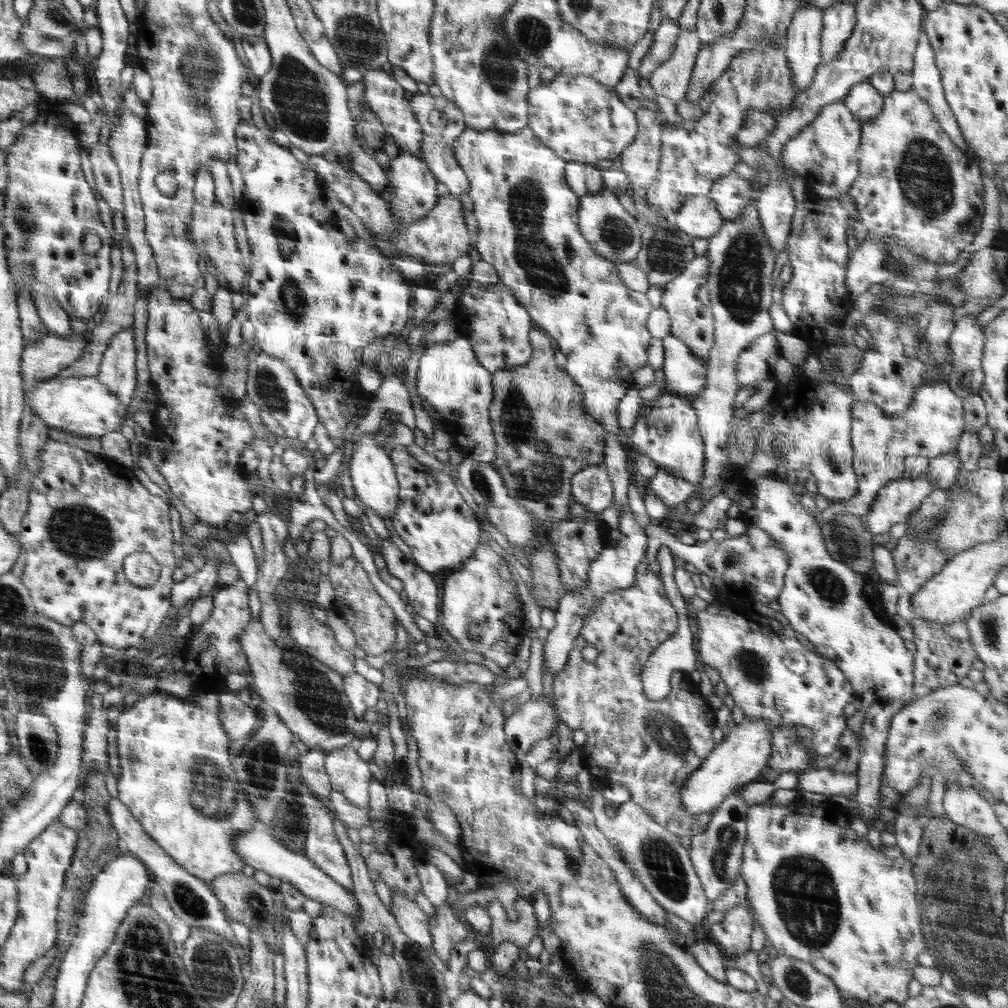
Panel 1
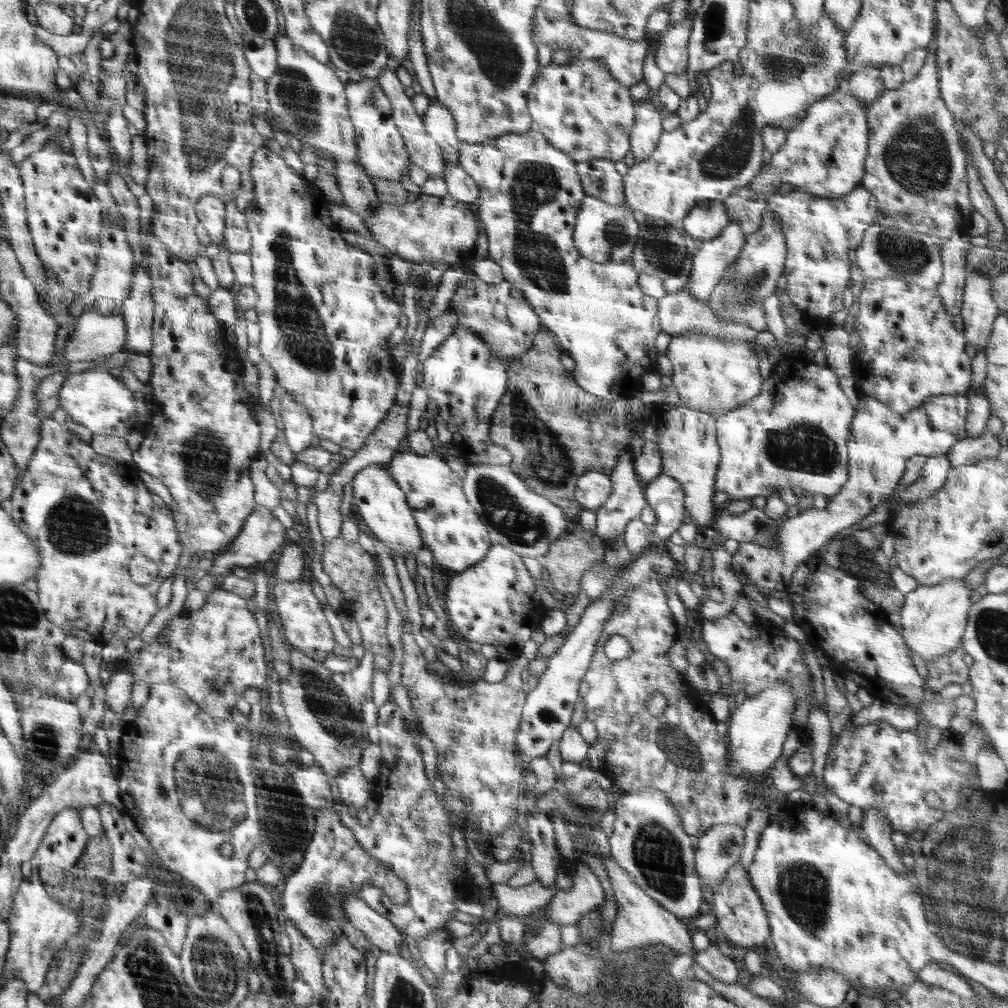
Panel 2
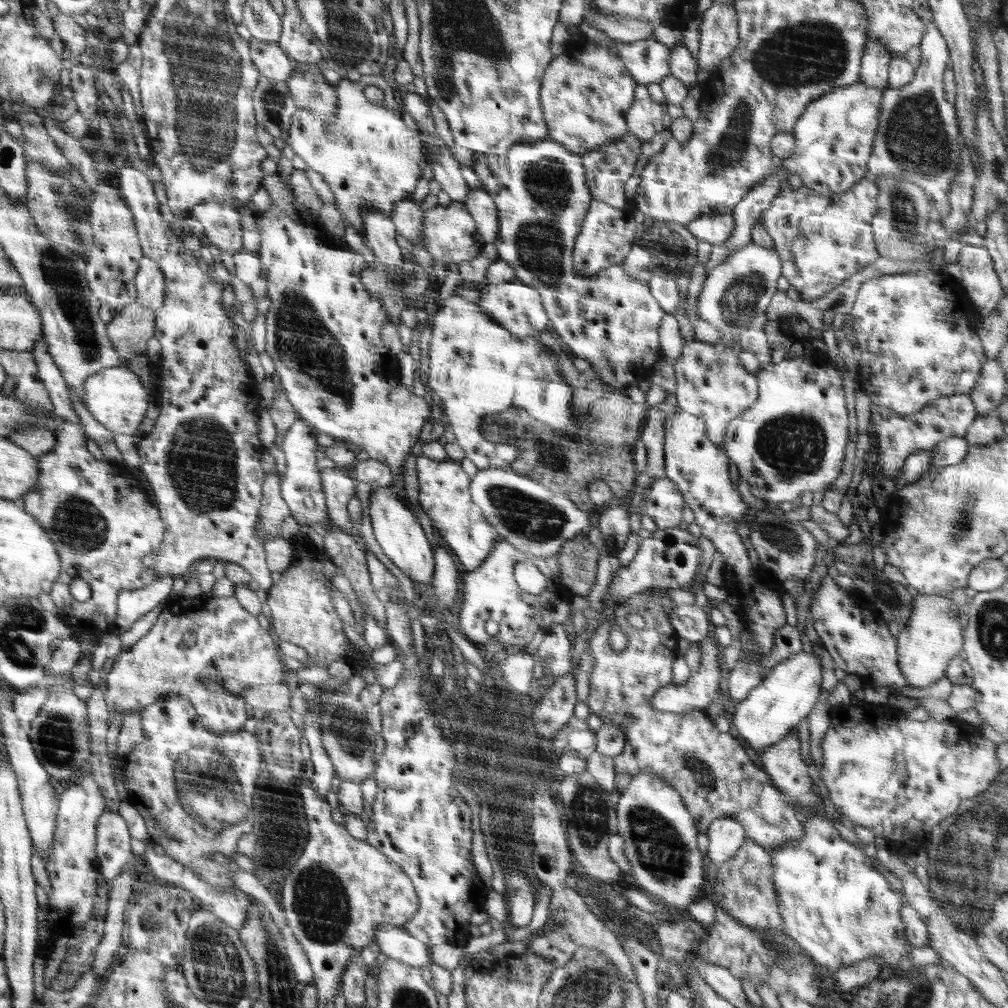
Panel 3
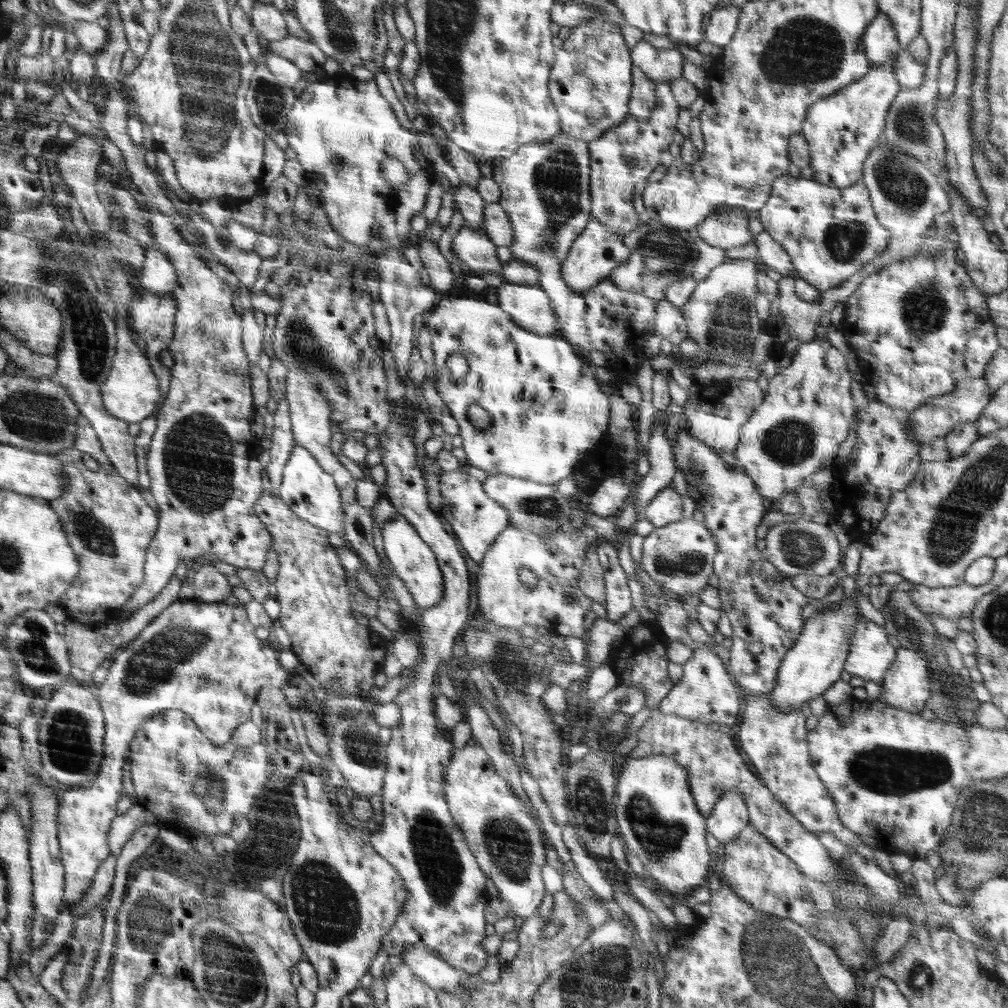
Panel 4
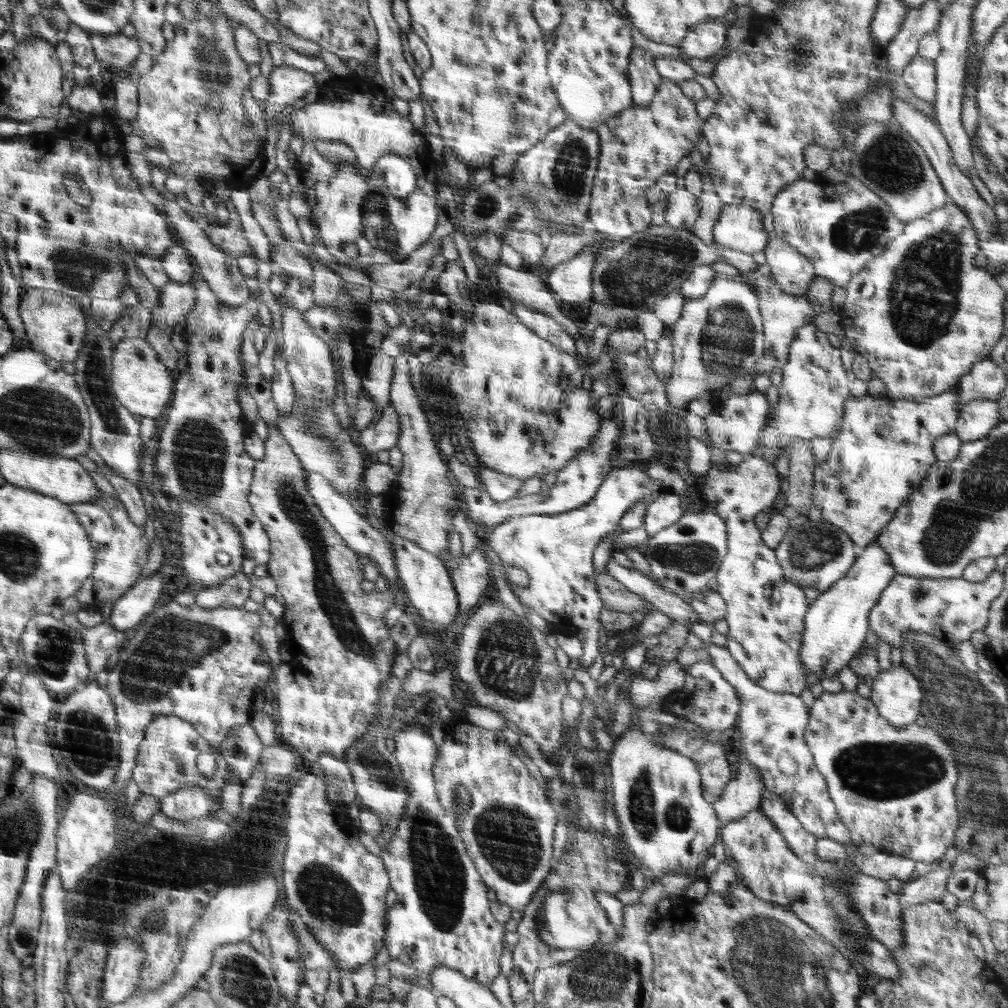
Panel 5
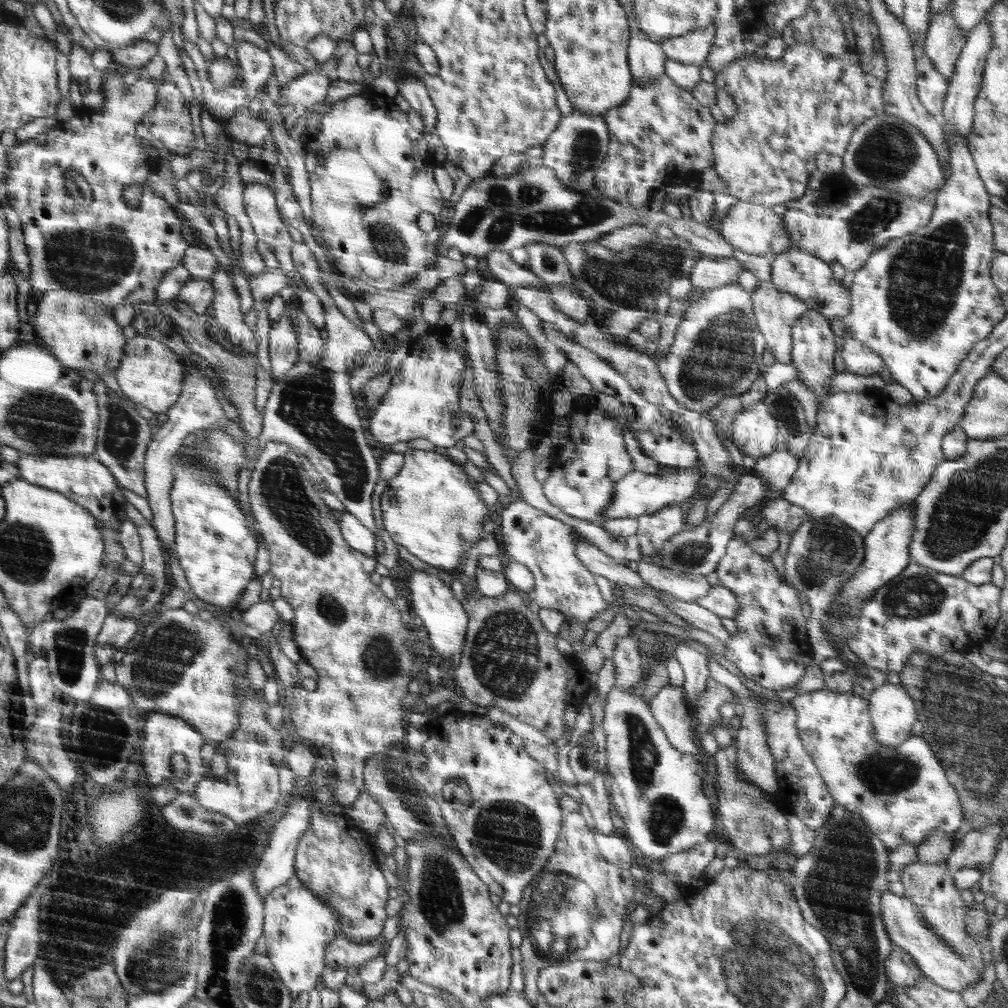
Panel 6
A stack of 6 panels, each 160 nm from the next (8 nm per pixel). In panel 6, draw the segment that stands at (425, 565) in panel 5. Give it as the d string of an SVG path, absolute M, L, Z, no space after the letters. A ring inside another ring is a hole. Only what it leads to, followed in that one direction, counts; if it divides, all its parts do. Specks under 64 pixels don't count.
M416 569L409 581L408 588L411 592L412 610L415 612L415 616L422 619L422 627L429 635L428 640L432 642L432 649L440 654L444 660L452 660L455 654L462 652L462 647L466 642L469 624L468 613L450 586L447 586L438 576Z

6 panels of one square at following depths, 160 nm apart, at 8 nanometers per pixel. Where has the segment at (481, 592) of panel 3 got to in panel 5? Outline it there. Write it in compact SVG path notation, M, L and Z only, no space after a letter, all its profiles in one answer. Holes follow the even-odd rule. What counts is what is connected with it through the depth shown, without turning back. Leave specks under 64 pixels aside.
M635 464L633 466L628 466L628 467L614 467L605 477L603 480L603 483L598 487L598 490L596 491L596 494L594 495L594 498L591 500L590 503L588 503L587 505L584 505L583 507L580 508L575 508L574 510L571 511L566 511L566 512L561 512L558 514L540 514L540 513L536 513L534 515L530 515L530 516L510 516L508 520L505 520L502 524L499 524L498 526L495 526L492 530L492 532L489 535L488 538L488 544L490 545L490 548L492 548L492 550L494 550L494 552L496 552L496 554L498 554L498 558L500 558L500 560L502 560L502 566L504 566L504 574L507 574L507 572L510 570L511 566L515 566L516 568L522 568L522 570L525 570L527 572L527 575L529 576L529 583L527 587L517 587L516 585L512 585L509 583L509 585L511 586L511 590L513 591L513 593L515 594L515 597L519 600L519 602L521 602L521 604L525 604L526 606L528 606L528 608L531 608L532 610L534 610L535 615L537 616L542 616L542 618L544 618L544 620L546 620L546 622L548 622L548 627L549 627L549 632L552 633L555 636L558 635L565 635L565 636L574 636L574 638L578 638L578 640L580 640L580 643L582 644L582 648L583 648L583 654L582 654L582 659L580 660L580 667L584 668L585 670L588 670L588 668L590 668L590 666L592 666L592 664L594 664L594 662L596 662L599 658L602 657L603 654L603 648L604 648L604 644L605 644L605 639L606 639L606 635L604 634L603 631L603 626L600 622L600 610L602 610L602 608L605 608L605 606L603 605L602 600L600 600L600 595L599 592L597 591L596 588L596 583L595 583L595 572L594 569L592 567L592 564L594 564L594 562L592 561L592 555L593 552L598 544L598 542L600 542L600 540L602 540L603 536L608 533L608 532L612 532L614 531L619 522L620 519L622 518L622 516L624 516L624 513L633 505L636 503L646 503L646 504L650 504L660 493L663 493L664 489L662 488L662 486L660 485L660 483L658 481L656 481L656 479L652 479L651 477L649 477L646 472L640 470L640 468Z

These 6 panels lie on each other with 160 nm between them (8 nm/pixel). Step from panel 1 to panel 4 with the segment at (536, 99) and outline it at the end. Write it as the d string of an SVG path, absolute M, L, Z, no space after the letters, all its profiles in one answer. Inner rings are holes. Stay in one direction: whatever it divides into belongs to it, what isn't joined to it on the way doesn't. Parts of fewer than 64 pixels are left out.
M589 4L593 20L583 20L572 28L563 47L555 51L555 63L551 66L547 84L551 99L560 119L560 130L566 136L590 143L608 129L625 121L632 90L631 48L626 45L620 27L610 21L604 11Z

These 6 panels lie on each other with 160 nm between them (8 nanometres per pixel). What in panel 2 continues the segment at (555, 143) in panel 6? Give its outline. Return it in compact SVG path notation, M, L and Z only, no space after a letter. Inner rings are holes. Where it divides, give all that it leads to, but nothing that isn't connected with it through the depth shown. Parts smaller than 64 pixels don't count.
M534 128L522 134L508 133L507 135L500 135L498 139L482 141L482 144L460 143L458 150L459 166L476 182L478 189L480 189L477 212L478 216L480 216L480 222L484 223L482 226L484 226L484 232L486 232L488 238L488 257L500 266L505 281L515 285L516 289L520 290L520 293L524 295L526 303L538 315L544 329L556 335L562 352L574 359L576 367L572 375L580 385L580 388L596 396L596 398L602 399L605 404L611 404L618 399L626 399L639 394L643 390L643 382L641 381L643 374L652 373L656 370L658 354L660 354L655 347L656 336L661 331L657 319L657 300L642 292L640 285L638 285L638 273L634 270L631 261L599 263L584 258L577 251L573 243L573 232L581 200L584 199L586 193L582 189L580 176L578 176L578 171L576 171L576 161L572 160L564 152L561 152L561 150L552 147L546 140L546 137Z

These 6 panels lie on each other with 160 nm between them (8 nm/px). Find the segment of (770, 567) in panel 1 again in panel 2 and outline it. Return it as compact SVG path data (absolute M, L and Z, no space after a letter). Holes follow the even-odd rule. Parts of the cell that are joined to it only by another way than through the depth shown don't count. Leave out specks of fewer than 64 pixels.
M965 393L953 395L936 395L926 399L919 407L906 414L898 414L878 399L864 397L864 402L855 406L855 415L851 422L851 436L847 442L849 454L848 480L840 492L829 498L824 510L803 509L797 516L786 519L777 532L777 547L762 548L753 542L742 542L738 551L733 554L732 566L735 577L745 583L750 582L758 593L767 595L775 590L787 588L792 580L796 567L809 556L820 550L837 533L860 522L868 516L881 502L888 500L905 471L906 461L911 456L927 457L947 453L959 440L966 439L966 419L968 416L968 399Z

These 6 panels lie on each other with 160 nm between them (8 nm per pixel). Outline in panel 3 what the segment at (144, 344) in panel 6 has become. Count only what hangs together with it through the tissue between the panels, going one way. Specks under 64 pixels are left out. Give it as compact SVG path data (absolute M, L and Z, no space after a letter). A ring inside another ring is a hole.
M126 366L105 368L86 380L84 391L86 391L86 399L83 400L83 404L88 412L110 431L114 438L117 435L136 435L136 428L140 426L148 410L148 394L132 370L128 370Z

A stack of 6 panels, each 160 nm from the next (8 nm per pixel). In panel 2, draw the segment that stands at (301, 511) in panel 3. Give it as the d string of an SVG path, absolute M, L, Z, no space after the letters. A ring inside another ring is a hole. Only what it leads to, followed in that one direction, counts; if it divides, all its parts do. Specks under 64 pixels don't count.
M277 381L273 395L280 400L280 418L286 427L284 441L289 449L293 453L299 453L314 446L312 441L316 436L313 432L313 424L308 409L304 408L304 405L298 404L283 386L278 385Z

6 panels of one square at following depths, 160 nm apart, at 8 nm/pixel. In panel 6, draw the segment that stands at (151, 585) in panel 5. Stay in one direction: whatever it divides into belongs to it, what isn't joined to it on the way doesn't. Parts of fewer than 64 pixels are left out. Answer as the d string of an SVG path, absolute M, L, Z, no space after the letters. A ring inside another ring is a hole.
M110 613L99 633L95 647L112 646L118 650L127 647L137 632L137 624L134 617L119 617Z

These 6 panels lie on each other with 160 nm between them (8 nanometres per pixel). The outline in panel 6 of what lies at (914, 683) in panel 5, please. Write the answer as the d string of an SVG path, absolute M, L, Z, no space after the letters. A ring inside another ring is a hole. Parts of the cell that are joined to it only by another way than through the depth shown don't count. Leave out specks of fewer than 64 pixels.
M886 681L880 688L875 688L869 699L875 739L888 748L905 744L911 735L912 724L917 721L912 696L908 696L901 684Z

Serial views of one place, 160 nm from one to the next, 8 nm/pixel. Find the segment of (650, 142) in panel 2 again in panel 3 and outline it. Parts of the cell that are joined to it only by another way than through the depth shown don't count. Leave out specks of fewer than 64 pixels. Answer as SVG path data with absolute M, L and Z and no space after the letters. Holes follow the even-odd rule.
M638 84L634 100L627 112L627 130L637 136L642 144L650 143L652 136L665 130L667 124L665 106L652 100L646 85Z

